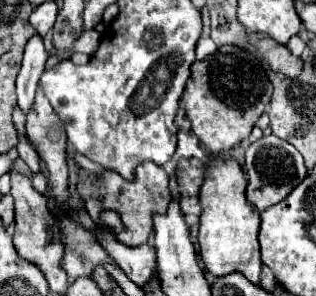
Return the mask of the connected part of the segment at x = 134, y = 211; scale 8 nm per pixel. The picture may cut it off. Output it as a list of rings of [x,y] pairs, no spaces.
[[[144,162],[136,170],[136,180],[124,180],[116,172],[88,174],[86,170],[82,170],[80,174],[82,174],[82,182],[78,184],[78,192],[86,202],[86,210],[90,218],[98,224],[102,210],[114,210],[120,214],[124,222],[124,230],[118,234],[118,242],[122,242],[124,246],[146,244],[152,234],[152,216],[166,212],[172,200],[168,172],[162,166],[156,166],[154,162]]]

